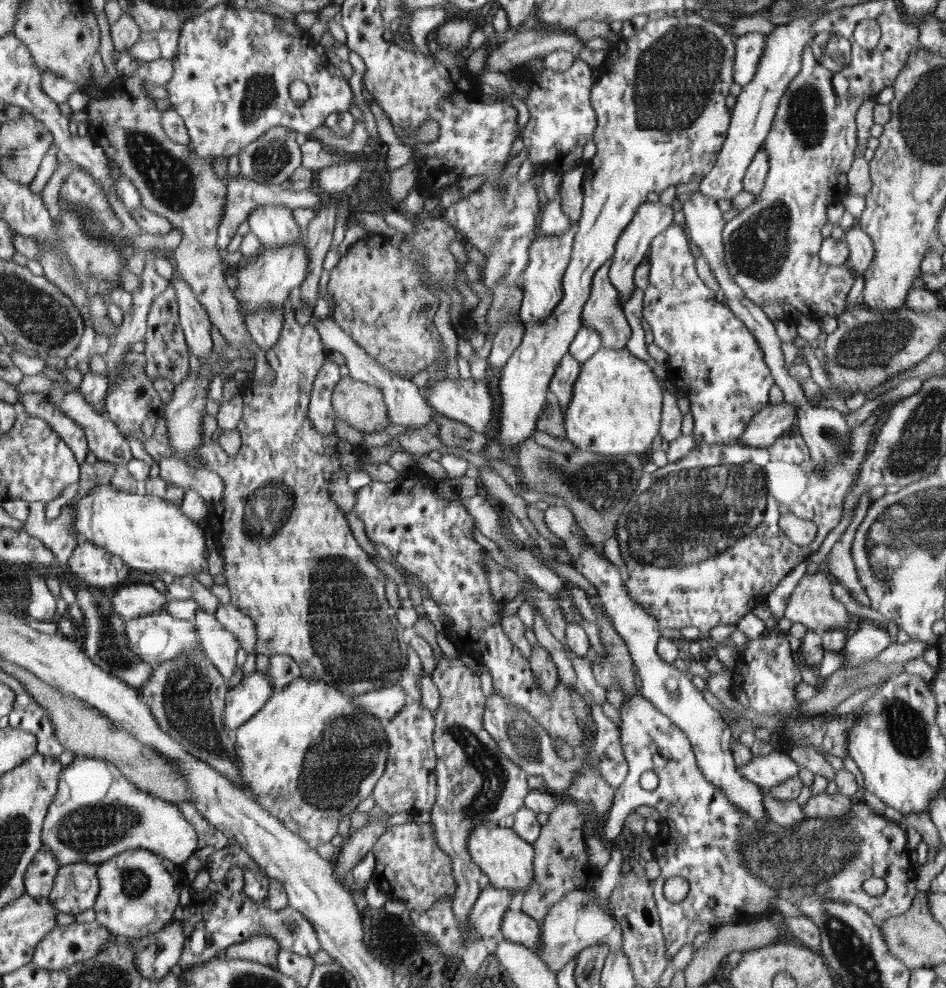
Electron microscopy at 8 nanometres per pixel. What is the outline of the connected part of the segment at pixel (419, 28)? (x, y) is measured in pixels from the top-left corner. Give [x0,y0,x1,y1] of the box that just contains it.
[409,7,448,55]

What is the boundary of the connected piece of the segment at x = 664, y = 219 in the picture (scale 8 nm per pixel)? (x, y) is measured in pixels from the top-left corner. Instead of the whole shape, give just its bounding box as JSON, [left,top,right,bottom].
[609,201,674,307]

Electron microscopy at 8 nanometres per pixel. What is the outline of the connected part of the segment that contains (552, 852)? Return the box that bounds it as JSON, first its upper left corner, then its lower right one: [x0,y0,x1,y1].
[522,795,600,922]

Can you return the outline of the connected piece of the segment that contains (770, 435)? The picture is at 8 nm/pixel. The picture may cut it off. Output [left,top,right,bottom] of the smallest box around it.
[739,402,797,449]

